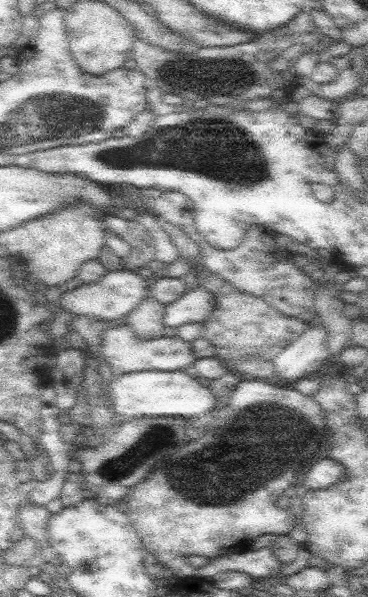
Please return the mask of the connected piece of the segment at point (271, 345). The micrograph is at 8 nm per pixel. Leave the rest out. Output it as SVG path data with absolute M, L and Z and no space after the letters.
M203 263L198 266L198 271L200 286L205 287L214 299L214 307L203 322L203 337L217 349L215 356L219 357L221 362L232 364L243 355L257 355L265 362L272 362L307 329L308 322L303 318L285 315L263 297L237 290L221 276L211 274Z

